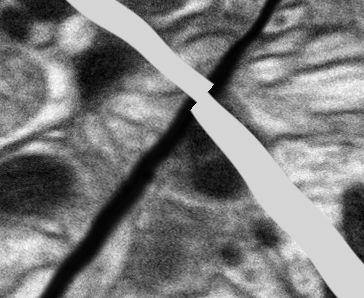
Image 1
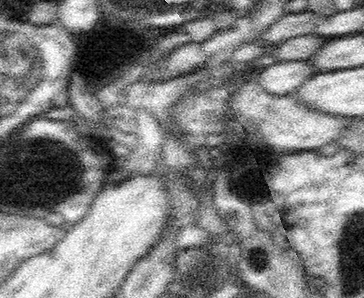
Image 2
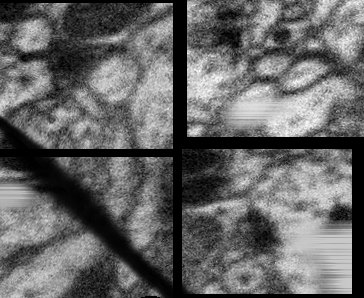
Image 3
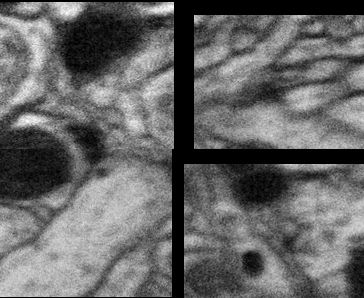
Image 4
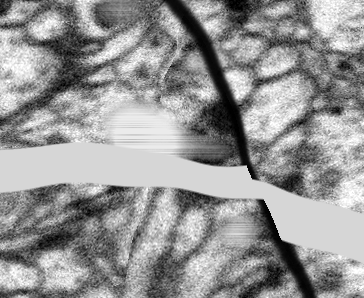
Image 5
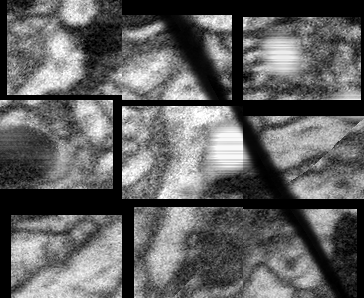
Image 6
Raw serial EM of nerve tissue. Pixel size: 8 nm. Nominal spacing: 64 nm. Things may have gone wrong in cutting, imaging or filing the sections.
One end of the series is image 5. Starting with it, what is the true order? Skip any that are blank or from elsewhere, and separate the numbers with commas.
5, 3, 6, 1, 2, 4

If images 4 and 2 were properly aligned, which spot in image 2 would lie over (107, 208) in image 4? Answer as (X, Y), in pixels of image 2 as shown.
(124, 218)

